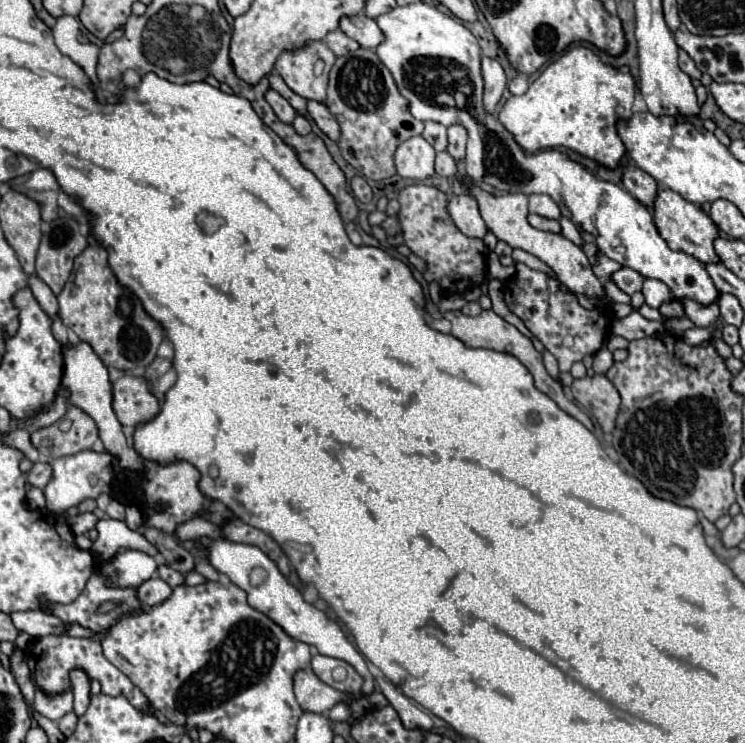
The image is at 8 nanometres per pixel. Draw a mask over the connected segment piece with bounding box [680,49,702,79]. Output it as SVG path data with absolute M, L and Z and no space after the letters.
M680 49L680 69L686 73L686 75L690 75L692 79L700 79L700 71L696 69L696 65L694 65L694 61L690 59L690 55L686 53L686 51L682 51Z

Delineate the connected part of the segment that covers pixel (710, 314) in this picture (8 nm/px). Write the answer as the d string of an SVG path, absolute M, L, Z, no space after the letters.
M682 299L682 307L686 317L696 325L696 327L706 327L710 323L714 323L720 317L720 307L718 307L718 299L710 305L702 305L694 299Z

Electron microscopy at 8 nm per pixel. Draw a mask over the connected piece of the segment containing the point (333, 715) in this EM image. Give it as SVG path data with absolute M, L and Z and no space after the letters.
M338 703L336 707L330 709L328 717L330 717L332 721L348 721L348 719L350 719L350 707L348 707L346 703Z

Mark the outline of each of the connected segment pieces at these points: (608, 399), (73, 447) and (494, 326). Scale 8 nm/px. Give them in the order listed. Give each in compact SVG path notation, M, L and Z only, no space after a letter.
M606 375L574 379L572 395L580 405L588 409L590 415L598 419L604 433L614 431L616 415L620 409L620 395L614 383L606 379Z
M70 407L66 419L72 421L72 427L66 433L58 429L58 423L30 433L30 443L34 449L38 449L42 459L52 461L64 455L76 455L78 451L92 449L96 443L98 427L90 415L78 407Z
M448 311L444 317L452 323L452 335L460 337L466 345L470 345L470 347L484 347L484 349L494 349L494 351L504 351L504 353L510 353L510 355L518 357L518 359L528 367L528 371L532 373L534 385L536 385L540 391L544 391L546 395L550 395L550 399L554 399L566 413L570 413L574 419L578 419L584 427L588 427L590 431L594 429L590 417L588 417L574 401L566 399L560 381L556 381L556 379L552 379L552 377L548 375L548 371L546 371L546 367L544 367L544 363L542 363L542 355L534 349L532 341L530 341L526 335L522 335L514 325L506 323L506 321L504 321L502 317L498 317L494 311L482 311L482 313L476 315L476 317L462 315L460 311Z

